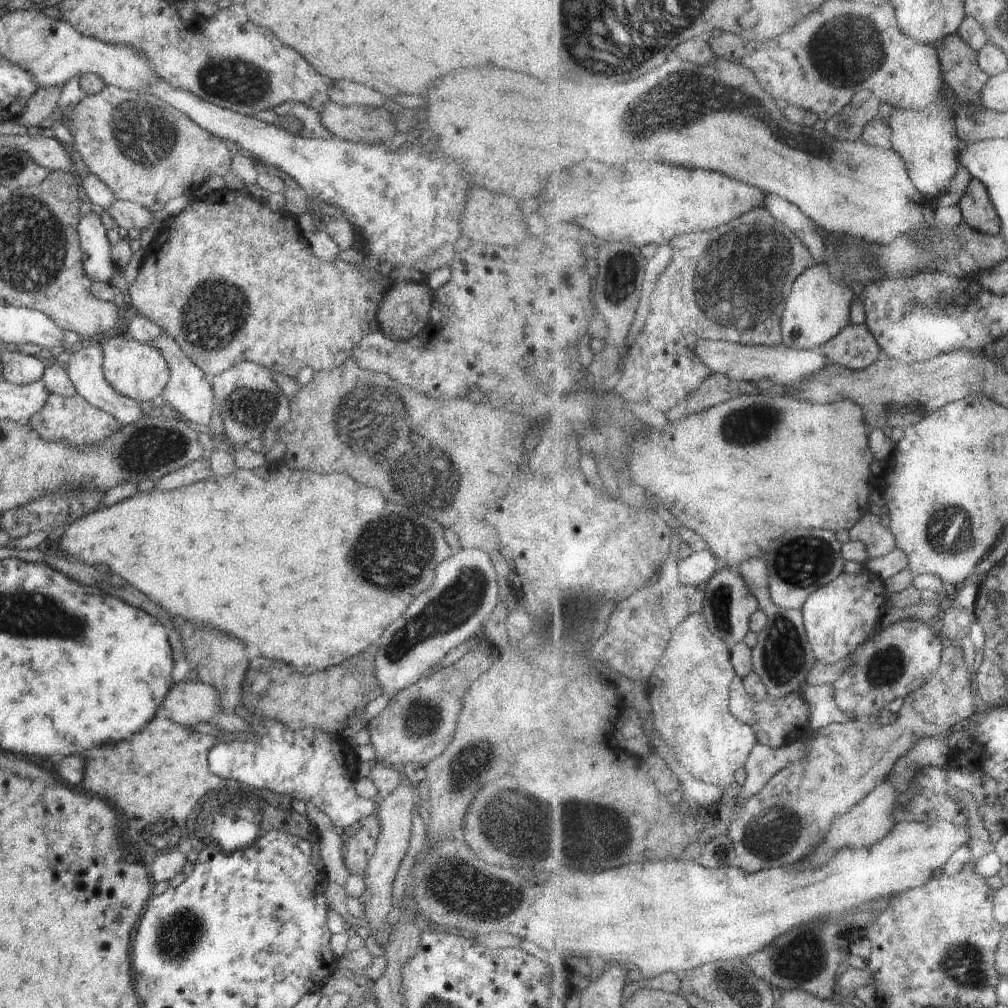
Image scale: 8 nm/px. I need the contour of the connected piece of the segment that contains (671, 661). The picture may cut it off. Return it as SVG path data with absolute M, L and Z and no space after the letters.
M705 613L692 614L688 620L678 626L678 634L674 642L670 642L670 650L662 658L658 670L652 676L652 702L656 712L656 730L662 739L678 757L678 764L690 773L698 782L722 787L732 786L736 782L736 772L746 768L754 747L759 743L757 731L750 723L739 719L730 712L730 690L737 679L733 664L732 650L712 633Z

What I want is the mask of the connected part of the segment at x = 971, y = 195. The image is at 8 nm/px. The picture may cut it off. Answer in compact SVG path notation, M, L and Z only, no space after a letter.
M973 177L960 206L964 220L979 230L991 235L1005 234L1001 215L991 197L989 187L979 178Z

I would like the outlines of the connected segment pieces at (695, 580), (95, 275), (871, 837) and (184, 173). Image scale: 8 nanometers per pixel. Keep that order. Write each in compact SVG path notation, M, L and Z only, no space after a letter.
M710 548L693 553L679 562L681 582L689 586L706 587L717 574L718 560Z
M91 212L82 216L78 225L83 270L92 281L114 283L116 272L111 258L111 245L100 218L101 216Z
M887 779L886 784L876 788L870 796L861 800L858 806L854 806L852 810L848 810L846 814L838 818L834 823L834 830L830 830L830 838L822 842L822 846L818 846L818 850L808 858L808 864L814 868L822 868L844 848L872 848L884 838L888 838L896 826L894 812L898 806L898 798L900 798L900 790L896 788L892 780Z
M106 85L102 92L94 94L92 96L84 95L82 100L72 108L72 114L70 114L70 120L65 121L66 128L70 131L70 134L74 137L72 144L66 147L66 150L75 158L80 158L84 161L84 164L88 167L90 173L94 174L100 182L103 182L114 192L116 199L121 201L132 201L138 203L140 206L144 206L150 210L150 212L160 212L164 208L164 204L176 196L182 194L194 197L198 193L199 186L208 180L208 176L214 176L214 174L225 175L231 170L232 158L230 152L222 140L217 136L210 134L207 130L204 130L201 126L194 124L186 114L178 112L172 106L168 106L166 102L162 102L160 98L152 96L152 94L142 93L136 90L124 90L114 85Z

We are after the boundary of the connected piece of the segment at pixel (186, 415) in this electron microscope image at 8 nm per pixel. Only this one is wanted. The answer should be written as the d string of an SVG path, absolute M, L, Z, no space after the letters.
M166 333L160 338L156 338L149 345L162 353L170 368L170 380L166 384L164 392L161 394L160 403L169 404L171 408L179 412L183 418L198 428L206 429L210 427L212 415L215 415L213 390L208 376L186 356L186 352L178 346L174 338L170 338Z

